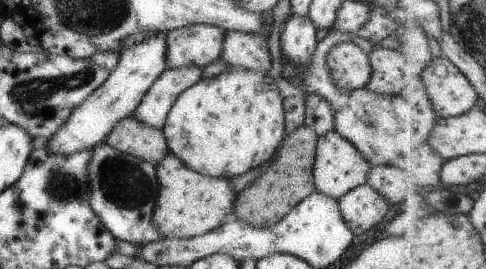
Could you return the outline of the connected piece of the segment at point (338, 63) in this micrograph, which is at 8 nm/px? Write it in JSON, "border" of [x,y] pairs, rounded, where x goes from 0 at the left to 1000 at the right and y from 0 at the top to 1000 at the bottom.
{"border":[[[722,152],[687,167],[673,201],[673,249],[689,323],[730,338],[753,323],[765,249],[759,204]]]}

